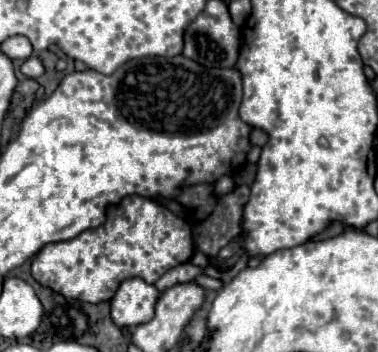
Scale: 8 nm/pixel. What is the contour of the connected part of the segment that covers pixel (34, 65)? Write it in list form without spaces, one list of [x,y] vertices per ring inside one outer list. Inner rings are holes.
[[[32,56],[22,64],[20,70],[25,76],[29,78],[40,77],[44,74],[42,62],[40,59]]]

